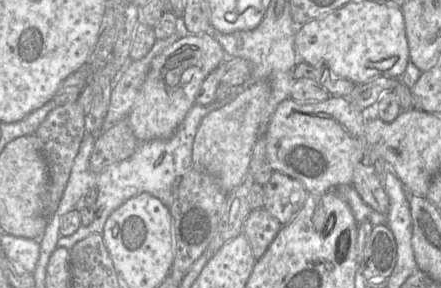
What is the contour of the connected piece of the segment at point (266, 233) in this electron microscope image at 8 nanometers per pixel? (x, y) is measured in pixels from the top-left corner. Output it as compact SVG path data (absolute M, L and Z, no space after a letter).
M266 209L251 210L243 223L242 233L248 238L256 260L263 256L282 226Z

